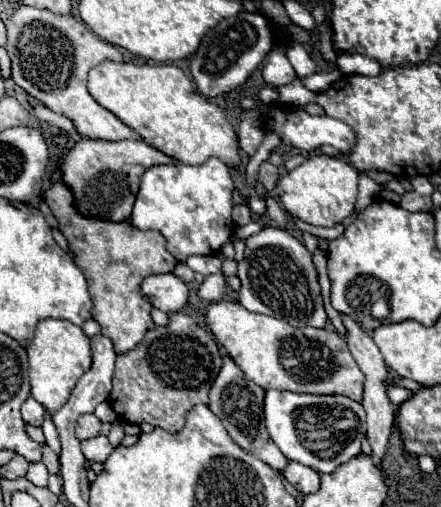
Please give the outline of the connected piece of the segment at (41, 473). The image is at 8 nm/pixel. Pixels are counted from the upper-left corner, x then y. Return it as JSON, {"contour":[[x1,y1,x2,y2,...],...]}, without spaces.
{"contour":[[32,462,30,468,28,468,28,474,26,478,34,484,34,486,46,486,48,482,48,470,42,462]]}

